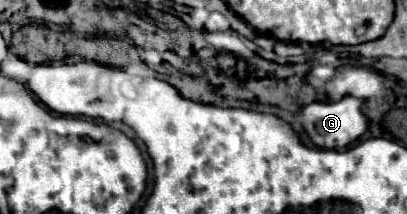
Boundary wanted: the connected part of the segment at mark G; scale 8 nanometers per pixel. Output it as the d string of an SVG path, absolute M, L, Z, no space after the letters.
M344 97L336 103L310 103L302 107L302 125L316 147L342 149L356 141L366 129L368 119L360 111L362 101Z

